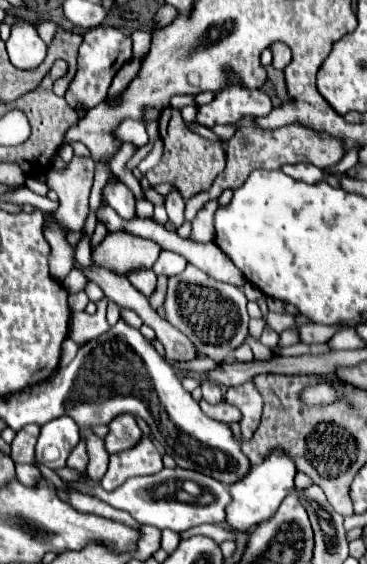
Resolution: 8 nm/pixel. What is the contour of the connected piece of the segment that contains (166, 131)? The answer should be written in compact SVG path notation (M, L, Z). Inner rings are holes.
M169 106L161 112L161 116L159 116L159 136L163 140L161 162L145 174L145 178L153 186L161 184L161 182L169 182L169 184L175 184L179 188L183 198L191 198L197 192L207 190L211 186L211 182L215 180L215 176L223 172L226 165L225 146L221 142L213 142L213 140L207 140L207 138L191 132L185 126L179 110Z

